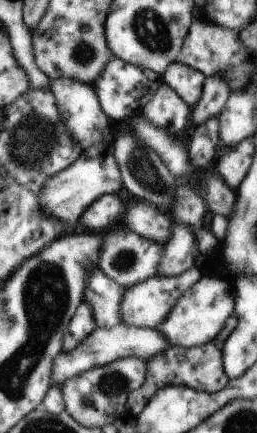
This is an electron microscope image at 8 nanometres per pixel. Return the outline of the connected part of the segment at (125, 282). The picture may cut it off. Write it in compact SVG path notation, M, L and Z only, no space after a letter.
M120 224L117 228L111 229L107 238L101 244L101 256L99 256L99 267L104 273L108 273L111 280L116 280L124 289L133 288L137 284L157 275L159 262L163 258L164 246L147 240L140 233L127 229Z

